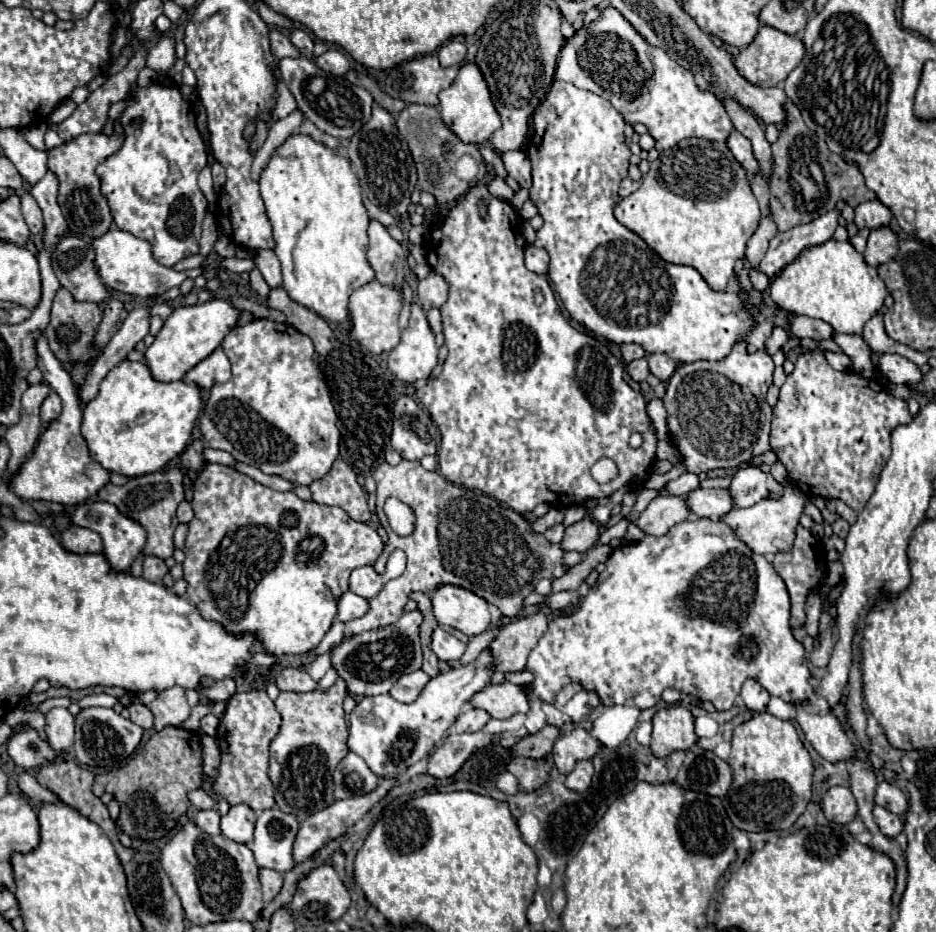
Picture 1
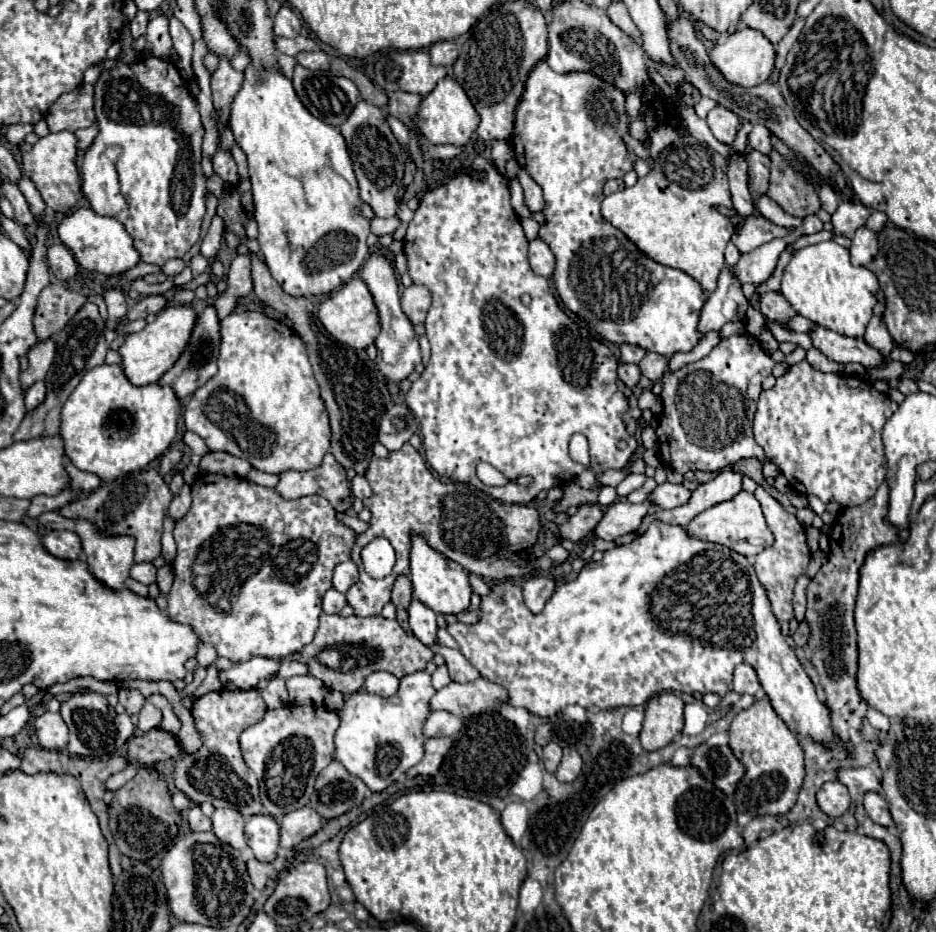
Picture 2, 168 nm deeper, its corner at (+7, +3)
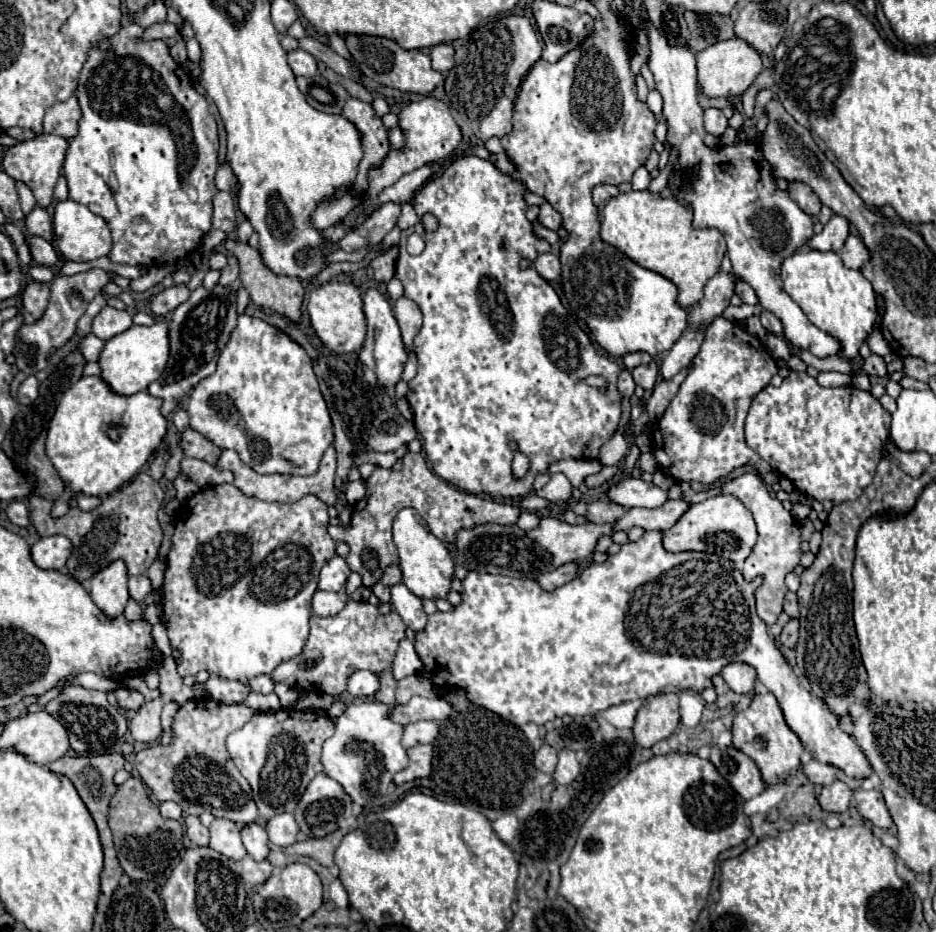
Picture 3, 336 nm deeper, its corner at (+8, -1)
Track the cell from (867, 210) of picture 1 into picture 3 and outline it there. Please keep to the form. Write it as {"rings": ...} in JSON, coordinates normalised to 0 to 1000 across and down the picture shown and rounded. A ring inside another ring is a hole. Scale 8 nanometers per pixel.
{"rings":[[[890,231],[886,235],[886,239],[879,244],[879,248],[864,256],[864,263],[869,267],[875,267],[875,269],[896,271],[901,267],[901,261],[903,261],[907,248],[909,248],[907,235],[901,233],[901,231]]]}

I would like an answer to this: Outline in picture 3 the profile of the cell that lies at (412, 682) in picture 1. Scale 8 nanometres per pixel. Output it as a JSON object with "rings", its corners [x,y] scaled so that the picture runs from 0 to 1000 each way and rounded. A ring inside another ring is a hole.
{"rings":[[[379,720],[375,726],[373,726],[373,735],[371,735],[371,741],[377,746],[377,748],[390,748],[390,750],[399,750],[405,741],[405,726],[396,720]]]}

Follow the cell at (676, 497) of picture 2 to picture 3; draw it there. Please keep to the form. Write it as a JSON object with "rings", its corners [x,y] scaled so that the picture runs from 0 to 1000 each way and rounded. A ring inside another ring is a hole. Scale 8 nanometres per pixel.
{"rings":[[[668,512],[666,516],[661,516],[657,523],[651,525],[651,533],[668,546],[674,546],[674,544],[700,546],[715,538],[715,531],[710,525],[704,525],[698,518],[691,518],[681,512],[674,512],[674,514]]]}

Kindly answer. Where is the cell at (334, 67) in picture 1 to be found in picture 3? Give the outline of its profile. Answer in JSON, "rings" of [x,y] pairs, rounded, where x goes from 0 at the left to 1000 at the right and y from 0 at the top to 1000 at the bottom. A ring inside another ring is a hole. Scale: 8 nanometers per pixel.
{"rings":[[[315,53],[307,59],[307,65],[309,65],[309,72],[313,74],[315,80],[324,80],[324,83],[334,83],[339,80],[339,65],[334,59],[330,59],[328,55],[324,53]]]}

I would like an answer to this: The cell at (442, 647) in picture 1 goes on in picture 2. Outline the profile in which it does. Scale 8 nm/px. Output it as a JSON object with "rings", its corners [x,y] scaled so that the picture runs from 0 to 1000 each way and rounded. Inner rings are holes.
{"rings":[[[447,643],[438,645],[436,671],[438,671],[440,679],[453,692],[464,692],[466,690],[466,658],[462,653],[457,653],[453,647],[449,647]]]}

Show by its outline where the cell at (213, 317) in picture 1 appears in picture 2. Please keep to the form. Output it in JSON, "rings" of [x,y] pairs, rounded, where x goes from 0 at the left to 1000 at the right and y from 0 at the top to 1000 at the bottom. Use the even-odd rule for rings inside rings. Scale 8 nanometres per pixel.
{"rings":[[[184,327],[184,329],[177,329],[175,334],[171,334],[167,338],[167,342],[162,347],[158,347],[152,355],[137,359],[130,368],[130,372],[126,374],[126,379],[130,383],[130,396],[132,396],[132,402],[137,405],[137,409],[145,415],[167,411],[171,407],[171,402],[175,402],[175,398],[179,398],[179,394],[184,394],[184,389],[188,389],[188,385],[192,383],[192,377],[197,377],[197,372],[201,370],[201,359],[205,357],[207,344],[209,344],[207,332],[197,329],[197,327]]]}

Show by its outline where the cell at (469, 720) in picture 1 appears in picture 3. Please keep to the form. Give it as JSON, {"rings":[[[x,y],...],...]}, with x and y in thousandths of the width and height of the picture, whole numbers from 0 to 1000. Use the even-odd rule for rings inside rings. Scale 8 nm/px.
{"rings":[[[446,774],[446,776],[437,776],[433,780],[431,786],[431,802],[439,804],[448,797],[463,797],[469,791],[471,778],[469,776],[460,776],[460,774]]]}

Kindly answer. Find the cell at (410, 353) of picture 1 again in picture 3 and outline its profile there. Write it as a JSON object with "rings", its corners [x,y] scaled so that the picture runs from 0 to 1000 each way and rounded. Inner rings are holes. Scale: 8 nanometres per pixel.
{"rings":[[[394,308],[388,314],[388,334],[390,334],[390,340],[392,340],[394,355],[401,355],[401,364],[397,359],[392,359],[388,374],[384,380],[384,386],[396,396],[401,394],[401,402],[403,402],[403,409],[407,413],[411,413],[411,415],[424,413],[428,409],[428,400],[431,400],[431,394],[435,389],[435,377],[433,377],[433,370],[431,370],[431,364],[428,364],[426,347],[420,338],[420,332],[418,332],[418,323],[403,308]]]}

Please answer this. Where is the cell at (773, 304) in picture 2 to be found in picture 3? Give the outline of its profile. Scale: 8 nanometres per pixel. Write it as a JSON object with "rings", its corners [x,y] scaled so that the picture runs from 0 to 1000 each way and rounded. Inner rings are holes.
{"rings":[[[787,302],[787,310],[785,312],[794,321],[794,325],[798,325],[798,327],[809,327],[811,325],[811,319],[807,317],[807,310],[802,306],[798,306],[798,304]]]}

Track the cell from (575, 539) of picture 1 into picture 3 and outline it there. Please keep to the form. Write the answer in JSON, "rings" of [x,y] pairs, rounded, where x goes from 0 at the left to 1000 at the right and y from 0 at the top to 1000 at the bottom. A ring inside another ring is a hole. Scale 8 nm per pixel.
{"rings":[[[634,538],[627,542],[627,559],[634,561],[655,561],[668,553],[668,544],[659,540],[646,540],[646,538]]]}

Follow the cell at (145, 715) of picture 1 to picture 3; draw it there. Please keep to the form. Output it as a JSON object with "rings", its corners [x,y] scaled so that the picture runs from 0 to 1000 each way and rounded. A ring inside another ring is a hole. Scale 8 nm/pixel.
{"rings":[[[129,737],[123,741],[125,746],[125,754],[131,759],[131,761],[149,761],[153,756],[153,746],[149,741],[142,741],[142,739],[136,739],[136,737]]]}

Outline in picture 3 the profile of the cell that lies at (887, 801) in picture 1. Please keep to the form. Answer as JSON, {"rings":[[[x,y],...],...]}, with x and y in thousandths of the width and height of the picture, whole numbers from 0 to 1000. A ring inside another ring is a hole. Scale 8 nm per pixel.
{"rings":[[[866,814],[862,821],[858,821],[858,827],[869,840],[875,840],[875,842],[888,842],[890,838],[901,838],[909,847],[918,847],[922,842],[922,836],[907,834],[907,832],[903,832],[901,825],[890,823],[890,821],[879,821],[879,819],[871,817],[871,814]]]}

